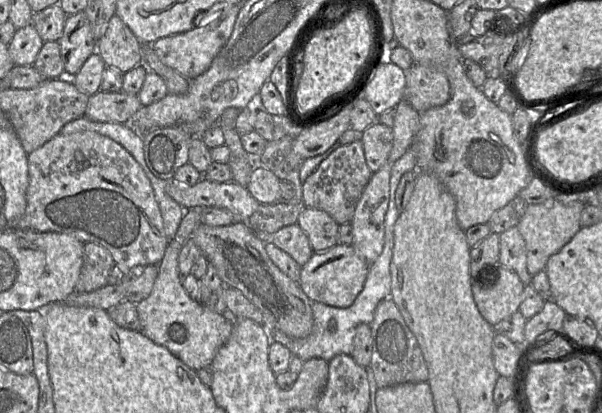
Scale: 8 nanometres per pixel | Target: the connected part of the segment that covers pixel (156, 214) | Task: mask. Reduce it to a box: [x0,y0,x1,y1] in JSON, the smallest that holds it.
[17,131,169,276]

